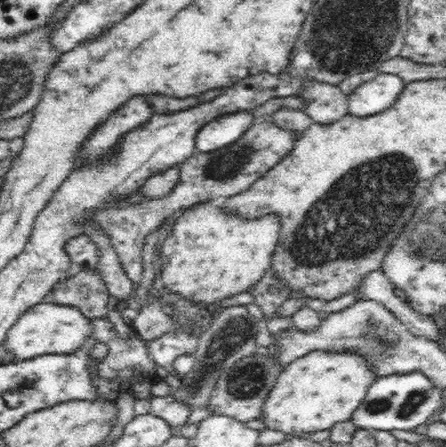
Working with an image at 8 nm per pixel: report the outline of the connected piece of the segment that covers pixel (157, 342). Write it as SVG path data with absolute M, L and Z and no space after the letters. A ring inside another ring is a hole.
M165 333L163 337L147 341L149 356L153 357L157 365L171 370L179 355L197 353L197 339L195 335L187 333Z

